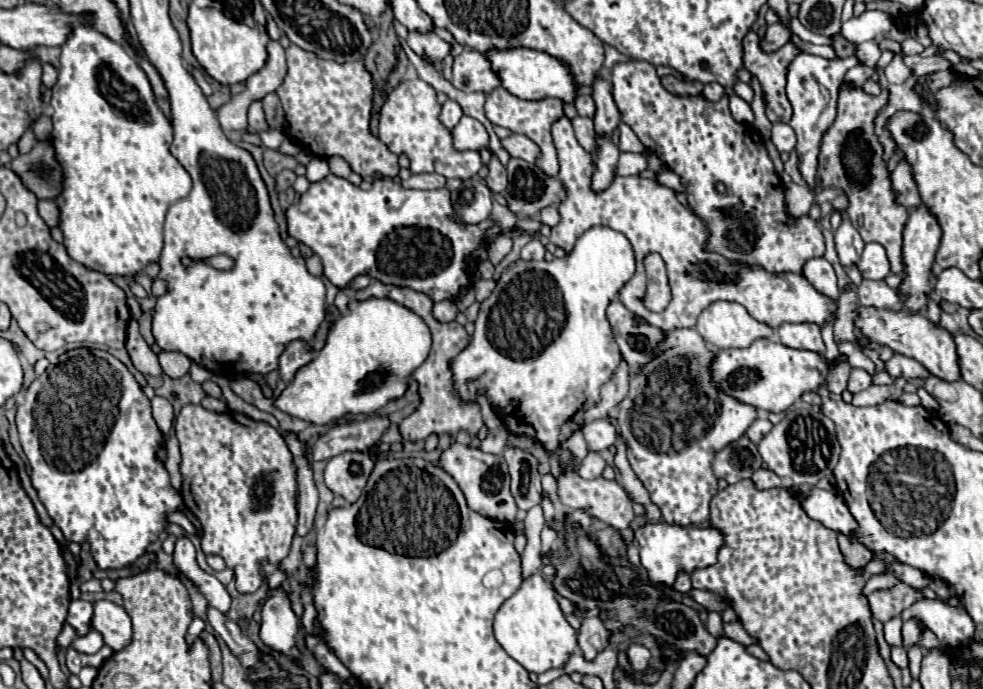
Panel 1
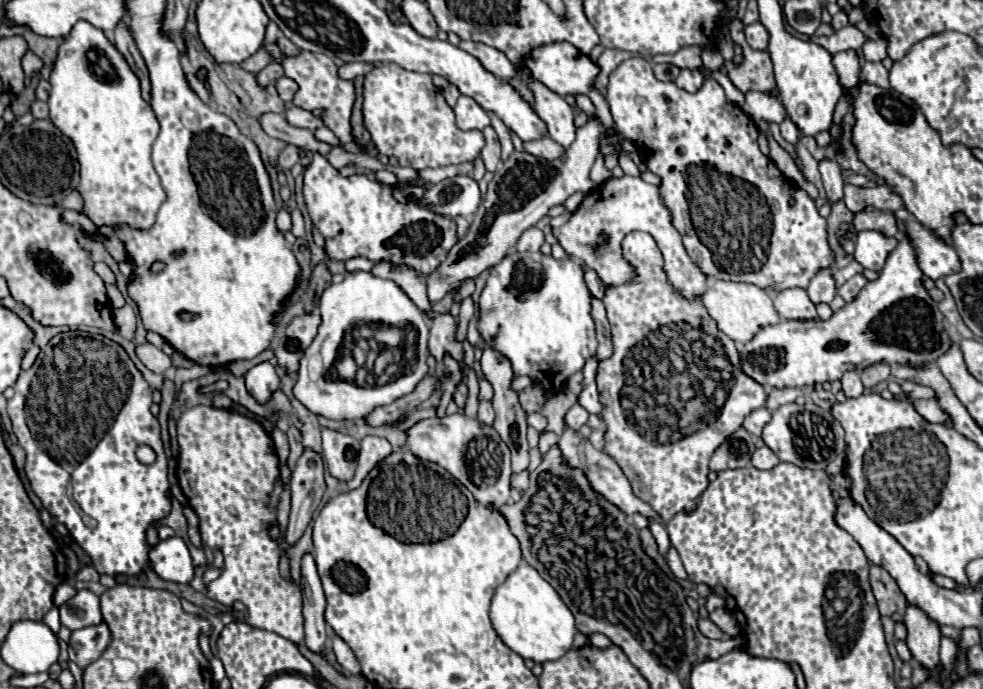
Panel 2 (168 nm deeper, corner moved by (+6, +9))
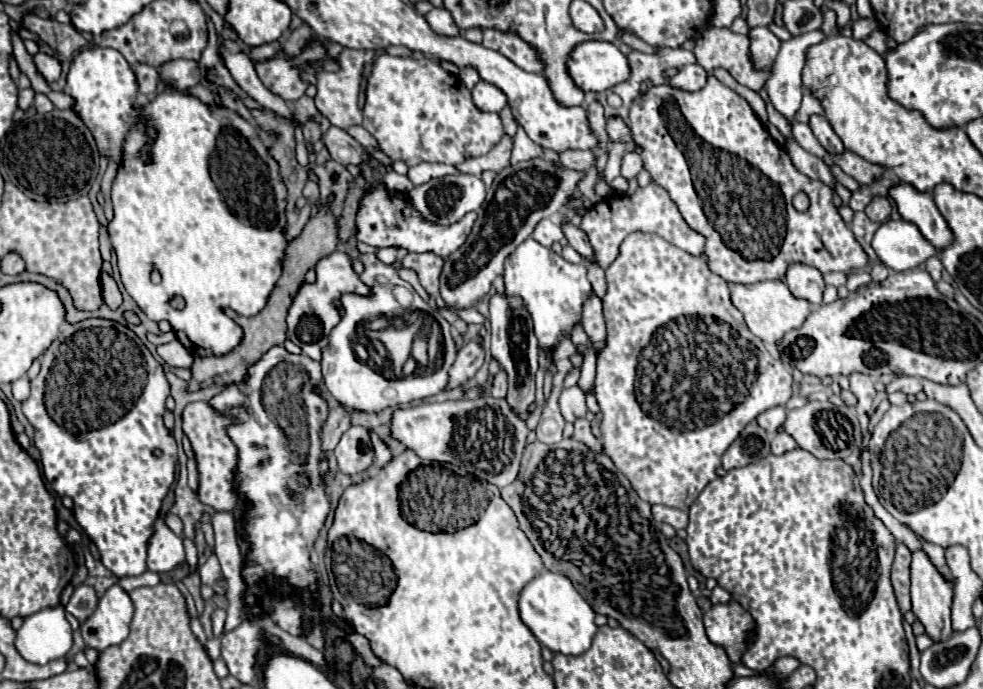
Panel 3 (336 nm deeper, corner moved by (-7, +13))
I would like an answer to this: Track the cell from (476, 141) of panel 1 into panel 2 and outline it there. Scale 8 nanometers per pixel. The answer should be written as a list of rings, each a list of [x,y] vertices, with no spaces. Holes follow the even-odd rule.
[[[462,95],[454,107],[454,115],[456,115],[456,125],[458,129],[484,129],[490,125],[490,119],[486,115],[486,111],[472,99]]]

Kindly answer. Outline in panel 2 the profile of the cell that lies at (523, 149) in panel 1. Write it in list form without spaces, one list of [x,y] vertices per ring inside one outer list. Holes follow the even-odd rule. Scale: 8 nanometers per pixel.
[[[544,135],[536,141],[526,141],[524,149],[528,153],[532,153],[534,157],[542,157],[542,159],[558,159],[564,153],[564,149],[556,141],[552,141],[548,135]]]

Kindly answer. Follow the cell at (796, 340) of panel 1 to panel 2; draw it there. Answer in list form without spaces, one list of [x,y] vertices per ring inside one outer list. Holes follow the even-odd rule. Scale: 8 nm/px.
[[[786,289],[774,297],[774,307],[784,319],[794,321],[816,321],[818,313],[814,303],[808,299],[804,289]]]

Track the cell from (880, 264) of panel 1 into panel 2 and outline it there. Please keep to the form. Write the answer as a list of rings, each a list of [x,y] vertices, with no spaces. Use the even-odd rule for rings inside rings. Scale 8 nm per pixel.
[[[860,231],[856,237],[856,251],[854,259],[864,267],[872,271],[880,271],[884,267],[884,261],[888,253],[896,247],[896,239],[886,239],[878,231]]]

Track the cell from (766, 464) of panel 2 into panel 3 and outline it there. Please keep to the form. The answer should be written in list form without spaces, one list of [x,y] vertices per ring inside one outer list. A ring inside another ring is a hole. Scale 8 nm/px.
[[[779,431],[775,437],[773,437],[773,441],[771,441],[771,453],[775,453],[775,455],[781,455],[781,453],[785,453],[785,451],[793,451],[797,447],[797,443],[793,441],[793,437],[789,437],[789,433],[785,433],[785,431]]]

